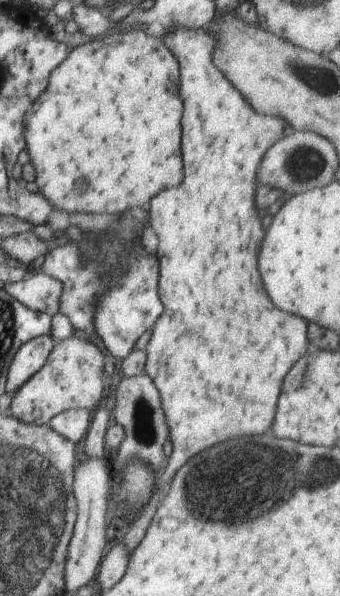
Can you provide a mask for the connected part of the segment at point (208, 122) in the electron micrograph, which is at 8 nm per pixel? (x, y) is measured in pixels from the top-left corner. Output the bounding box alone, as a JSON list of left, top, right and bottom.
[121,26,309,558]

